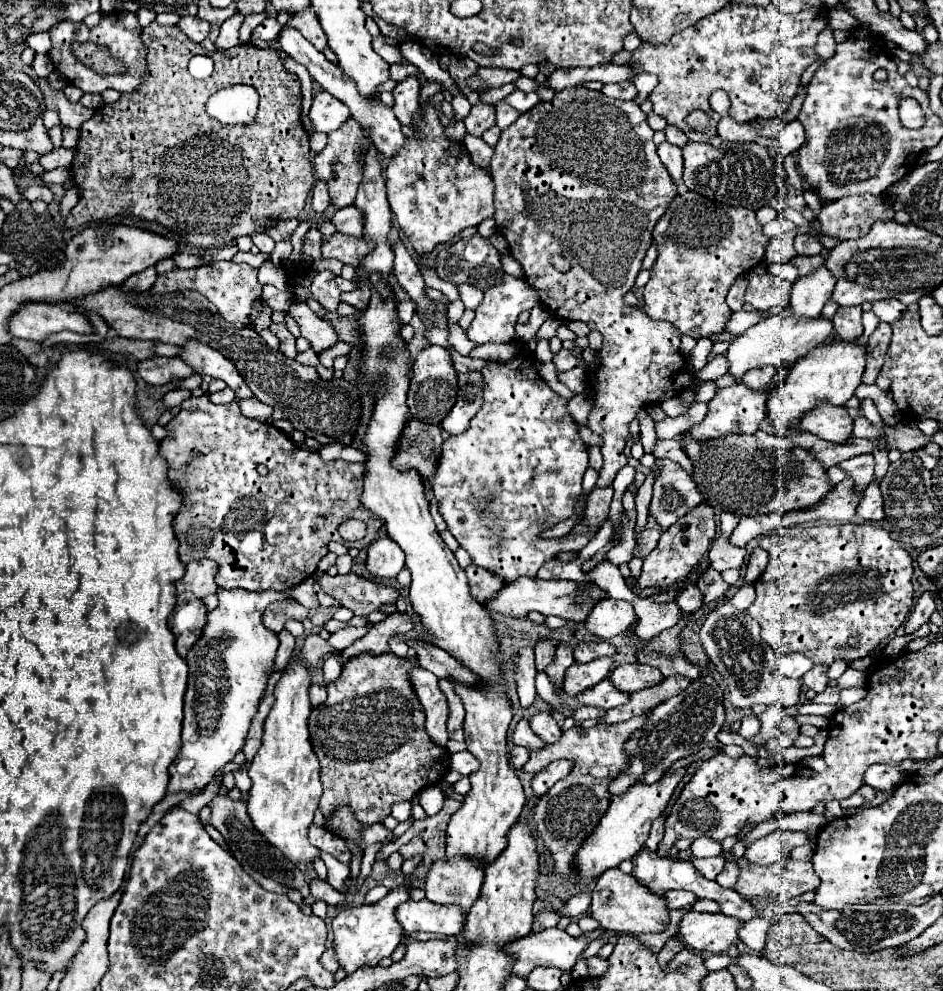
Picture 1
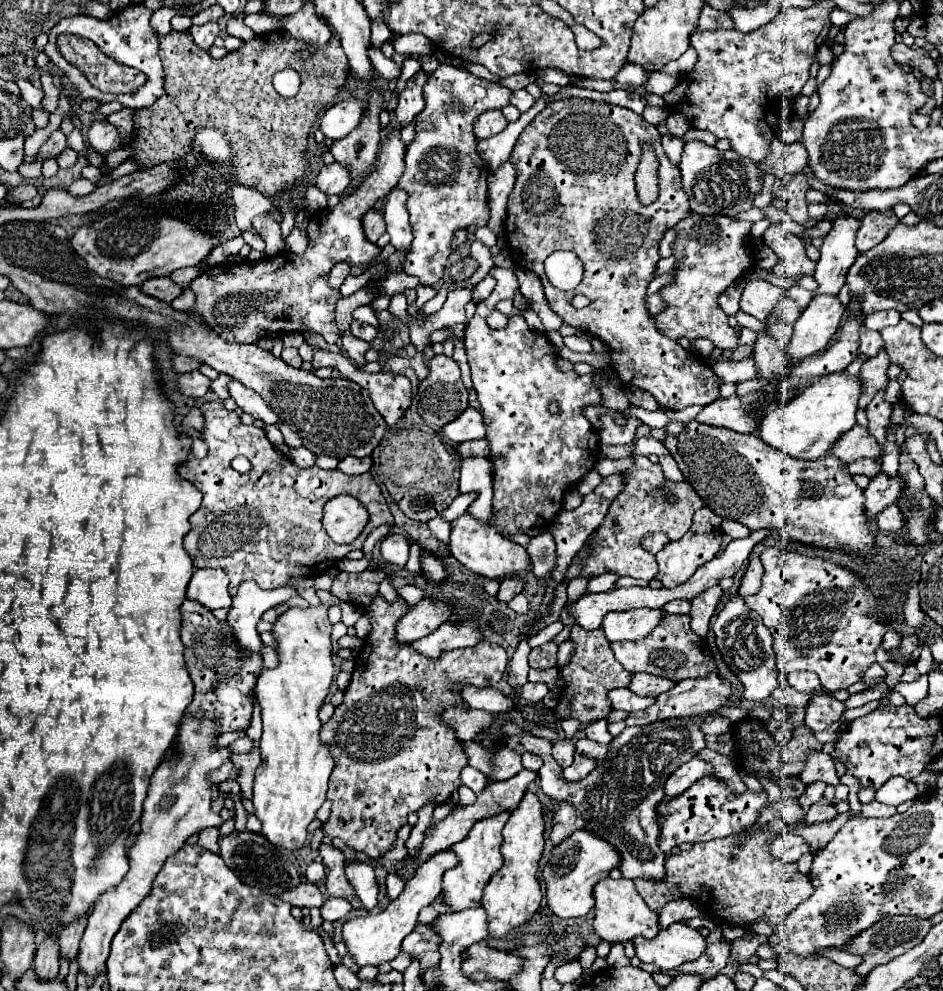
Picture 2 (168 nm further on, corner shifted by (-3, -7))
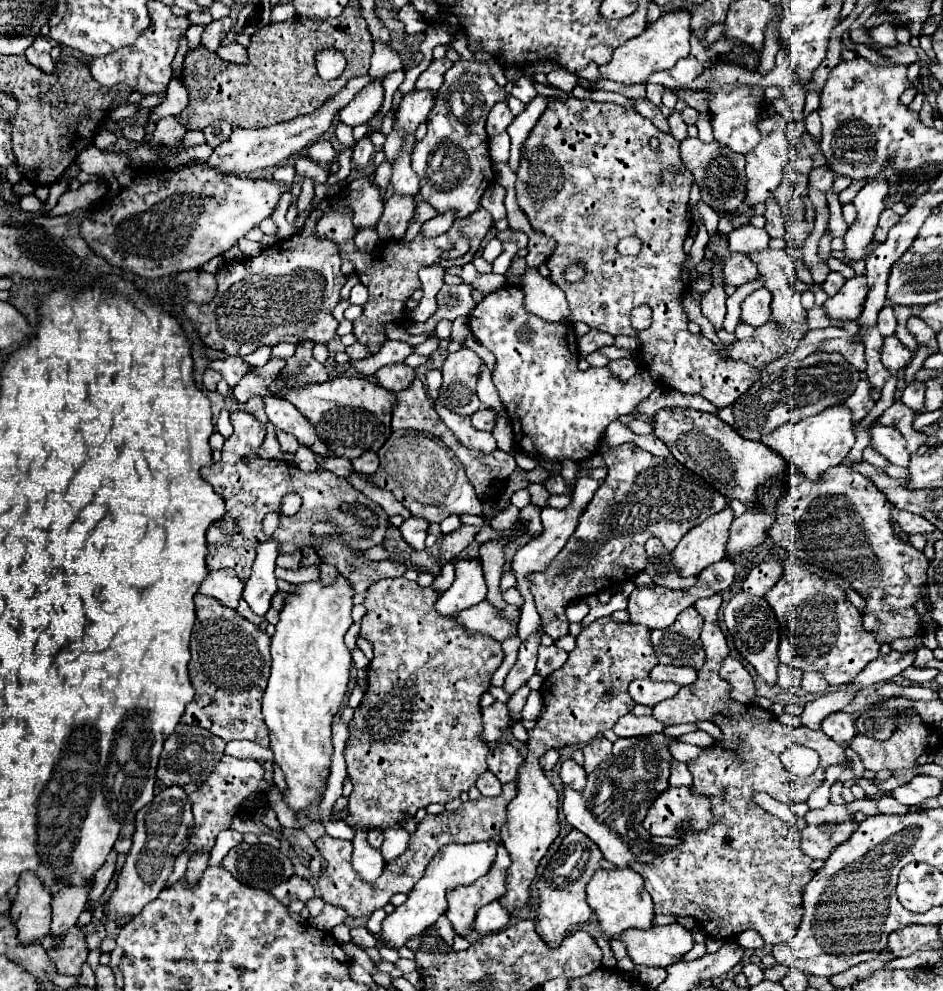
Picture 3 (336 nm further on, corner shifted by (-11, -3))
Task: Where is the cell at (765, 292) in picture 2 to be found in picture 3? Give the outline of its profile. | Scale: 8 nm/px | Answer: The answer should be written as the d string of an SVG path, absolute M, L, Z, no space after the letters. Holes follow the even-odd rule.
M758 288L742 302L742 320L750 326L762 326L770 320L772 292L768 288Z

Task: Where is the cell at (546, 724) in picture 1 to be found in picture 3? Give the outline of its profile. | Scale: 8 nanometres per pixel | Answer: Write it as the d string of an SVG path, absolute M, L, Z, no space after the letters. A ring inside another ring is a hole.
M568 758L560 766L560 778L564 784L572 786L574 790L582 790L584 782L586 782L586 772L580 764L576 764L572 758Z

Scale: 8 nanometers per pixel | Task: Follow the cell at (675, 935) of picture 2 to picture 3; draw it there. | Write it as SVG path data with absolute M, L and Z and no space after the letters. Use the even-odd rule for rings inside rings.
M678 922L668 926L654 926L652 930L628 930L620 940L626 944L628 956L634 964L670 966L680 962L694 946L692 932Z

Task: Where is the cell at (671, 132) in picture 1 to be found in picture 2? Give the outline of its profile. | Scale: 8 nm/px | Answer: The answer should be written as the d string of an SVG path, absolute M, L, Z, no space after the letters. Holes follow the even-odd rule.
M670 110L670 116L666 120L666 126L668 126L668 132L672 136L678 136L682 138L692 124L688 124L688 118L684 118L684 114L676 114L676 110Z

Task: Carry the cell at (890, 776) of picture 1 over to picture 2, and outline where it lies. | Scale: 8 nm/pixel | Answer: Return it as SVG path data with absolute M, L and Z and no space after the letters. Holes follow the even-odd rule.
M894 776L890 778L878 792L876 792L876 800L882 804L892 804L898 806L902 802L914 800L918 796L918 788L912 780L906 780L902 776Z

